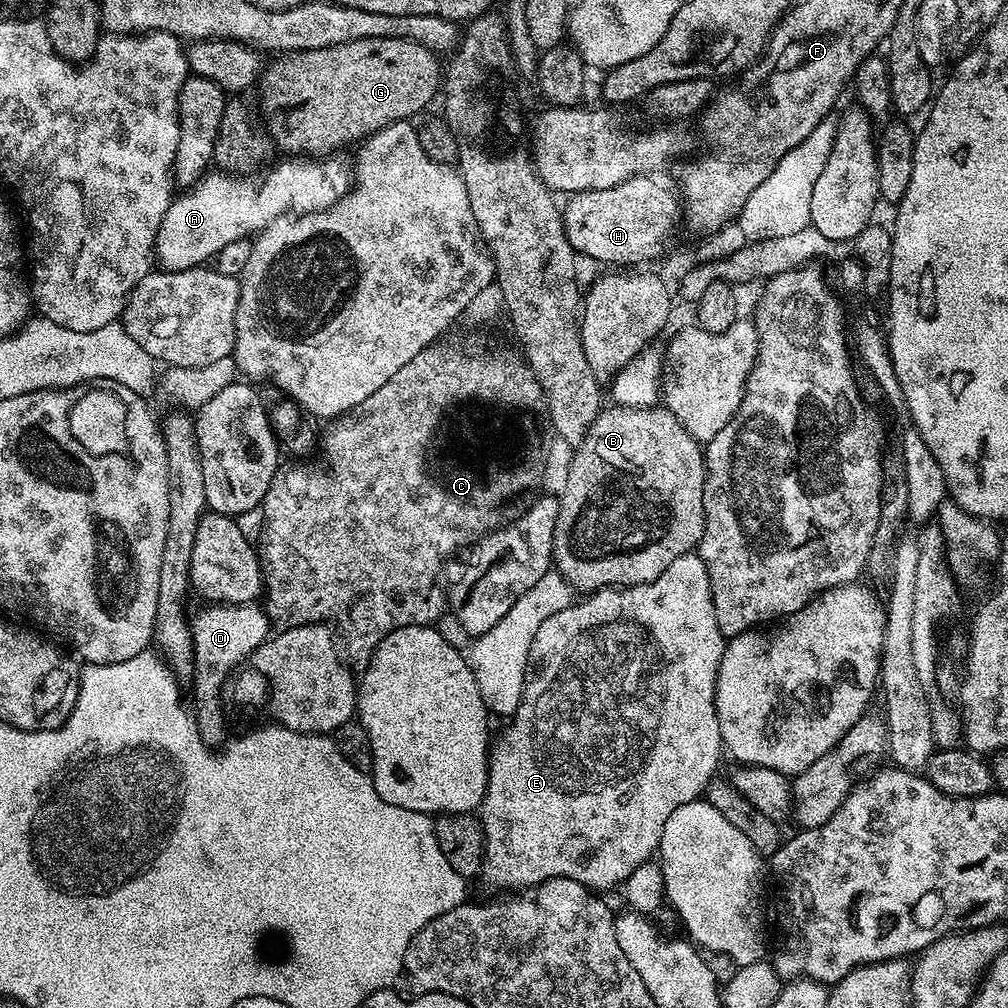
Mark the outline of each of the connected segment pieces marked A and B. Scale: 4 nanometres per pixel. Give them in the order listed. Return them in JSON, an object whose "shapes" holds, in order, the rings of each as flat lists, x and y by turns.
{"shapes":[[[284,158,281,164,269,167,261,180,252,174,233,174,223,170,212,170,200,177,195,184,173,199,172,205,162,218,162,226,158,226,158,238,154,260,165,272,181,272,198,268,209,263,211,256,219,254,223,248,236,244,239,240,247,241,255,237,270,222,280,216,292,213,321,212,334,206,348,193,354,180,350,168,343,164,340,158]],[[608,406,601,411,592,425,590,425,588,433,585,434,584,440,574,448,572,454,572,464,569,466,569,481,566,485,566,492,560,496,560,509,558,510,558,522,554,526,554,546,552,547,552,562,555,571,564,577,564,581,572,585,573,589,580,594,591,594,599,592,601,588,629,588,630,586,638,586,646,582,654,582,654,578,658,578,658,574,662,574,662,570,666,570,666,566,670,566,674,562,674,558,682,558,689,555,699,545,702,534,704,533,704,448,701,441,695,440,692,435,682,426,682,422,678,422,678,418,674,418,674,414,669,412,663,406,654,408,622,408,619,406]]]}

